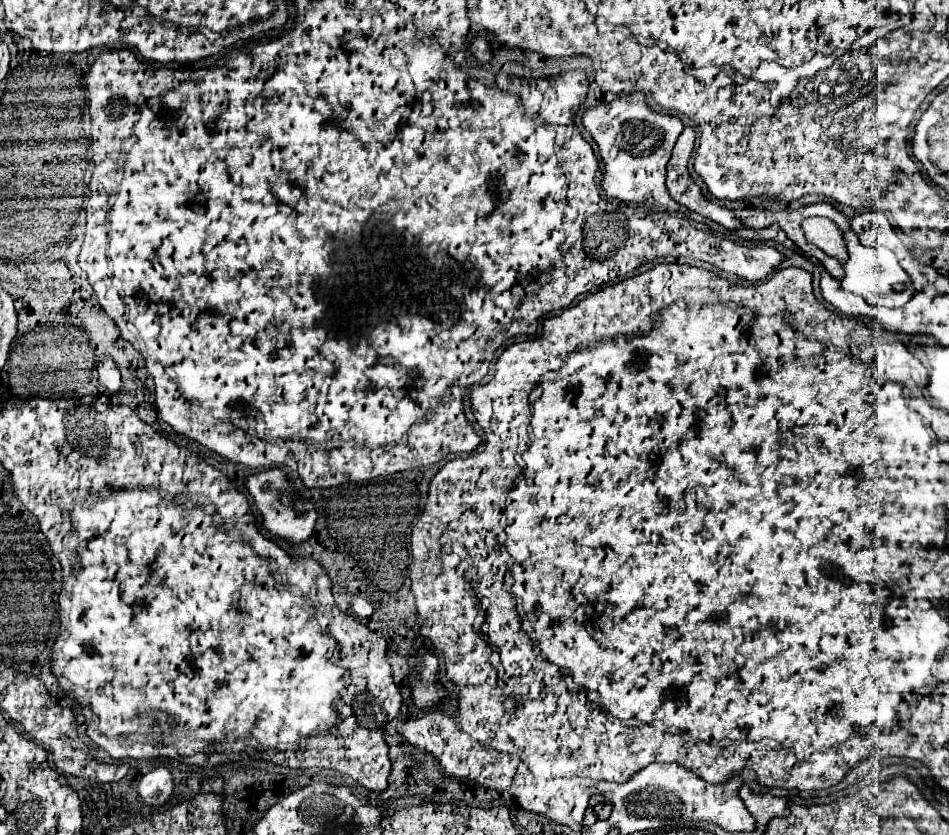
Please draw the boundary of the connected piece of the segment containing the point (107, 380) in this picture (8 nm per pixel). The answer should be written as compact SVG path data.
M104 358L98 364L98 380L106 388L106 396L118 394L118 390L120 390L120 372L110 358Z

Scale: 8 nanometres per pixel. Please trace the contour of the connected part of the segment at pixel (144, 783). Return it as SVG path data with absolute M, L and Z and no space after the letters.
M164 766L146 772L146 774L140 778L140 784L138 784L138 792L140 792L142 800L144 800L146 804L152 804L152 806L164 804L164 802L170 798L172 788L174 788L172 774L170 774L170 770L164 768Z

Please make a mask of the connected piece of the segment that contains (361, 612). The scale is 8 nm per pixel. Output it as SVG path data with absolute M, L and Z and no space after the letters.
M348 594L348 600L350 600L350 612L358 618L368 618L374 612L372 604L360 594Z

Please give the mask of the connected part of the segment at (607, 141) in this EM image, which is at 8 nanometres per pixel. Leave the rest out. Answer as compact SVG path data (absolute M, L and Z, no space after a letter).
M632 92L610 104L600 104L598 108L588 108L584 112L584 126L596 140L602 160L604 160L604 180L602 188L606 196L622 202L644 202L658 204L670 212L680 212L699 223L709 225L712 221L687 210L674 202L666 190L666 164L670 160L672 148L682 134L684 126L680 118L654 112L646 104L644 92Z

